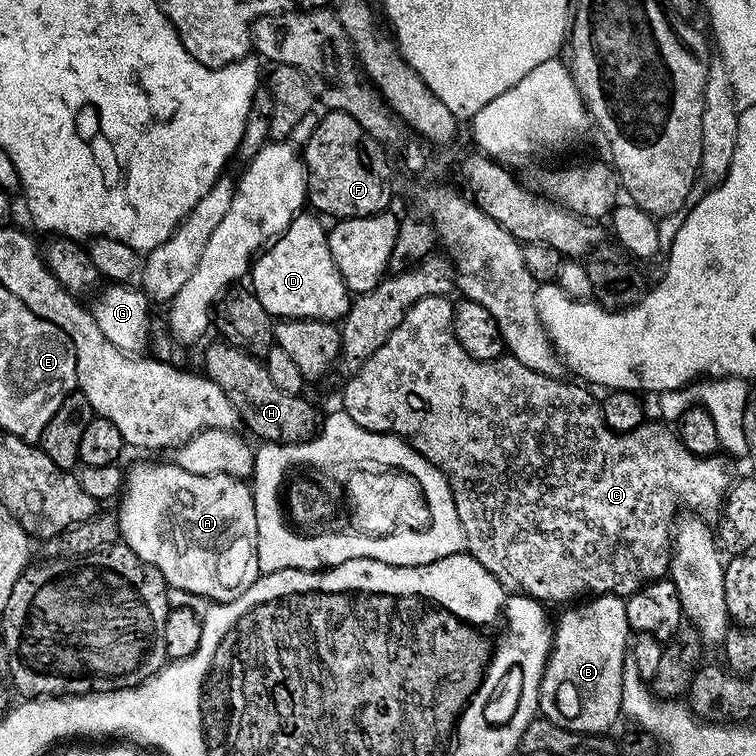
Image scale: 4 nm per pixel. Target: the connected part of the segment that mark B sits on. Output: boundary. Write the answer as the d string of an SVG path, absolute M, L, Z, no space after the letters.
M592 596L587 602L580 602L575 606L565 607L563 611L561 611L565 612L561 614L560 621L555 621L552 650L548 654L548 665L544 668L544 677L540 683L540 707L538 709L539 715L543 717L543 719L554 722L554 726L562 726L566 730L574 730L575 732L604 734L609 731L607 728L610 727L616 719L621 719L622 674L624 673L624 661L630 652L630 629L628 627L624 602L625 597L623 596Z

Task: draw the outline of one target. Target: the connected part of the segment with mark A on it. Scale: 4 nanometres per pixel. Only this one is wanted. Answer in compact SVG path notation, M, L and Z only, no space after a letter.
M174 462L168 464L136 464L132 469L127 469L126 479L119 493L120 512L115 513L116 524L120 527L120 540L127 544L128 549L140 559L143 564L154 566L162 574L165 585L168 588L188 591L192 595L203 597L208 602L223 602L238 598L238 594L246 594L250 586L260 577L261 570L258 566L258 554L256 553L256 511L254 510L254 498L251 487L245 481L235 480L226 474L190 474L190 470L182 470Z

